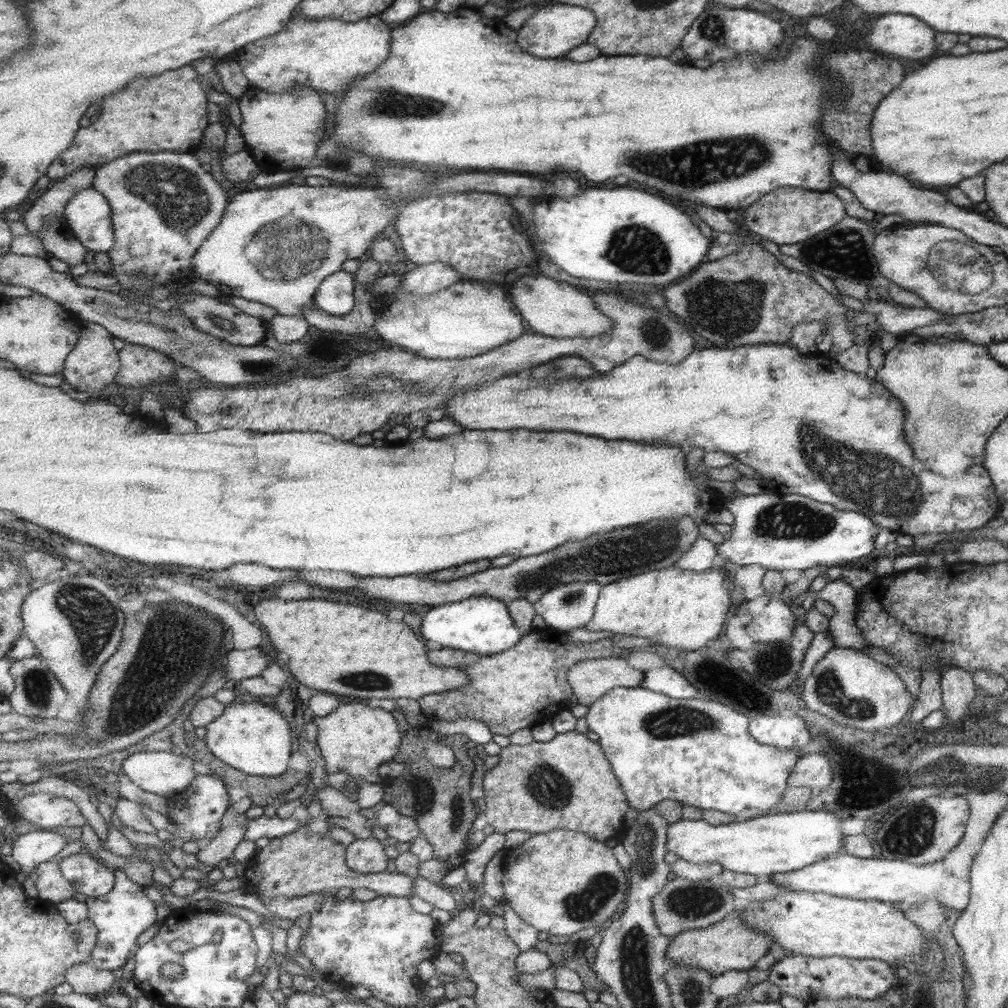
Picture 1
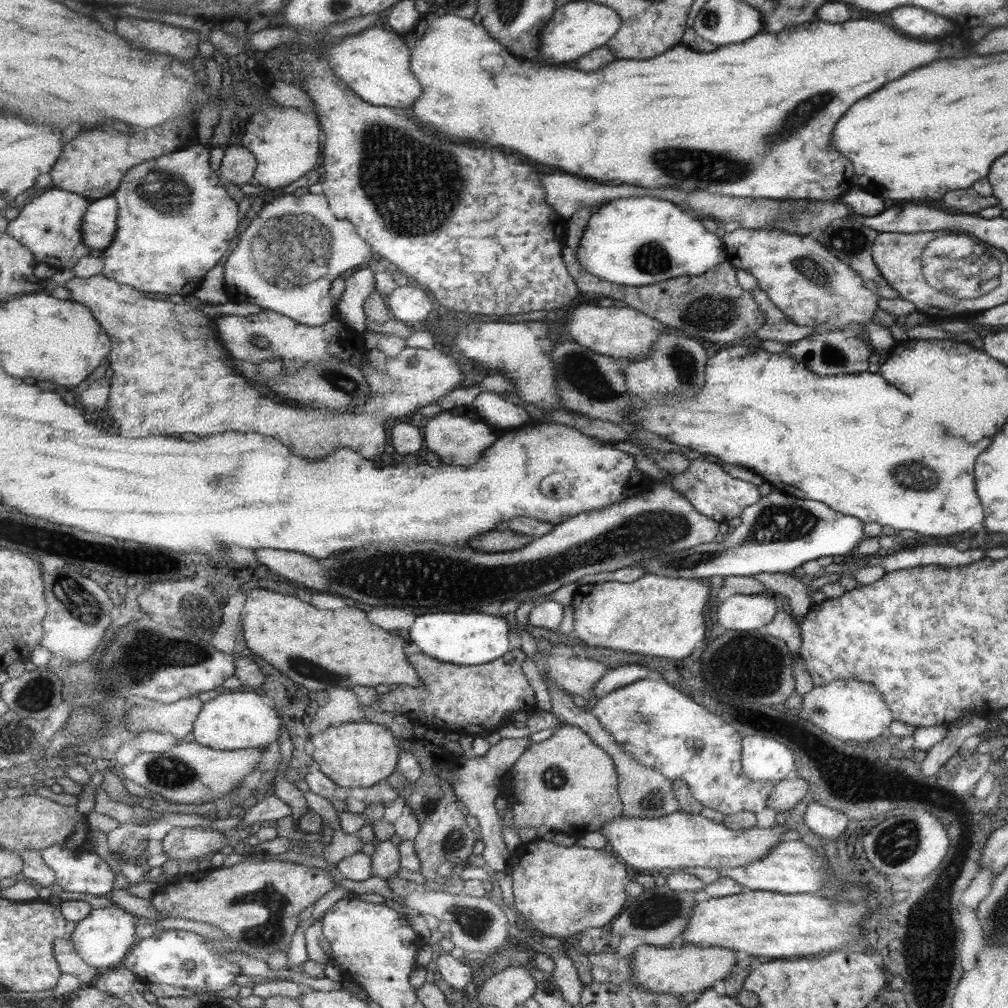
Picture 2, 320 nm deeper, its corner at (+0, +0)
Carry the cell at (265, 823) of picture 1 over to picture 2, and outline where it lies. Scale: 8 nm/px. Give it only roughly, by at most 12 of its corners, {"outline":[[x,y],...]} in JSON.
{"outline":[[173,828],[161,850],[178,860],[178,876],[199,876],[194,860],[228,851],[223,832]]}

